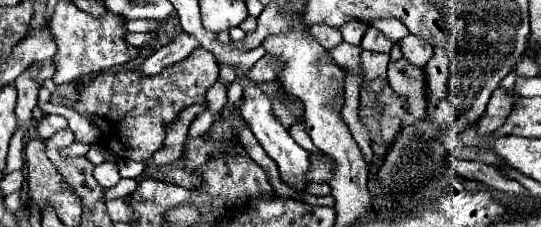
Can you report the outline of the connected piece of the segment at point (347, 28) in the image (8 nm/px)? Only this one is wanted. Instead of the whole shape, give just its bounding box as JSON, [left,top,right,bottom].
[340,20,368,44]

